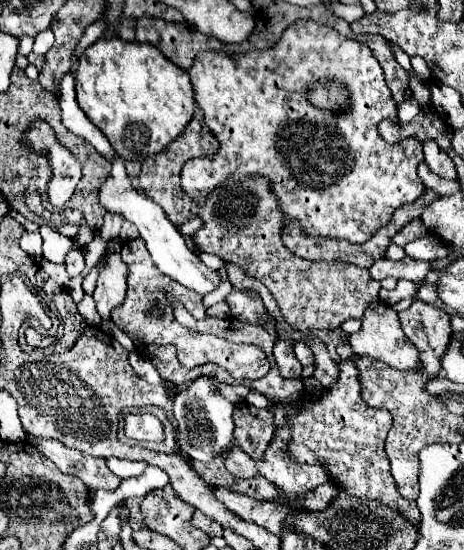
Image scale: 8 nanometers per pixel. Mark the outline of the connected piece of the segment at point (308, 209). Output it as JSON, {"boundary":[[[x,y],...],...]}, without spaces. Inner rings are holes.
{"boundary":[[[299,19],[297,23],[293,23],[291,27],[285,29],[285,33],[281,35],[281,39],[271,49],[263,49],[263,51],[249,51],[249,53],[237,53],[237,55],[227,55],[223,51],[221,53],[219,51],[201,51],[201,53],[197,53],[197,59],[193,61],[193,67],[189,69],[189,75],[191,75],[191,83],[193,83],[193,89],[195,89],[195,101],[197,101],[197,105],[203,111],[203,117],[205,117],[205,125],[211,129],[211,133],[219,141],[219,151],[215,155],[205,155],[205,157],[189,159],[185,163],[185,169],[181,169],[181,187],[185,189],[187,195],[191,195],[191,199],[195,203],[205,203],[209,191],[225,185],[229,179],[231,181],[241,181],[243,177],[261,175],[261,177],[267,177],[269,183],[271,183],[271,191],[275,193],[279,211],[283,213],[283,221],[295,219],[295,221],[301,223],[301,227],[303,227],[305,233],[315,235],[315,237],[347,239],[349,243],[365,243],[365,241],[369,241],[373,237],[373,233],[377,229],[381,229],[383,225],[389,223],[389,219],[391,219],[391,215],[393,215],[395,209],[399,209],[401,205],[417,201],[421,197],[421,193],[425,191],[425,185],[423,185],[423,181],[417,175],[417,165],[423,161],[421,141],[409,137],[409,139],[403,139],[401,143],[389,145],[379,135],[377,125],[383,119],[397,119],[397,103],[393,103],[391,91],[385,85],[381,65],[377,63],[377,59],[373,57],[373,53],[371,53],[371,49],[367,45],[351,41],[351,39],[339,35],[335,29],[331,29],[325,23],[317,23],[313,19]],[[327,81],[341,83],[349,91],[349,103],[347,103],[345,111],[325,111],[325,109],[315,107],[307,99],[309,87],[313,87],[315,83],[327,83]]]}

